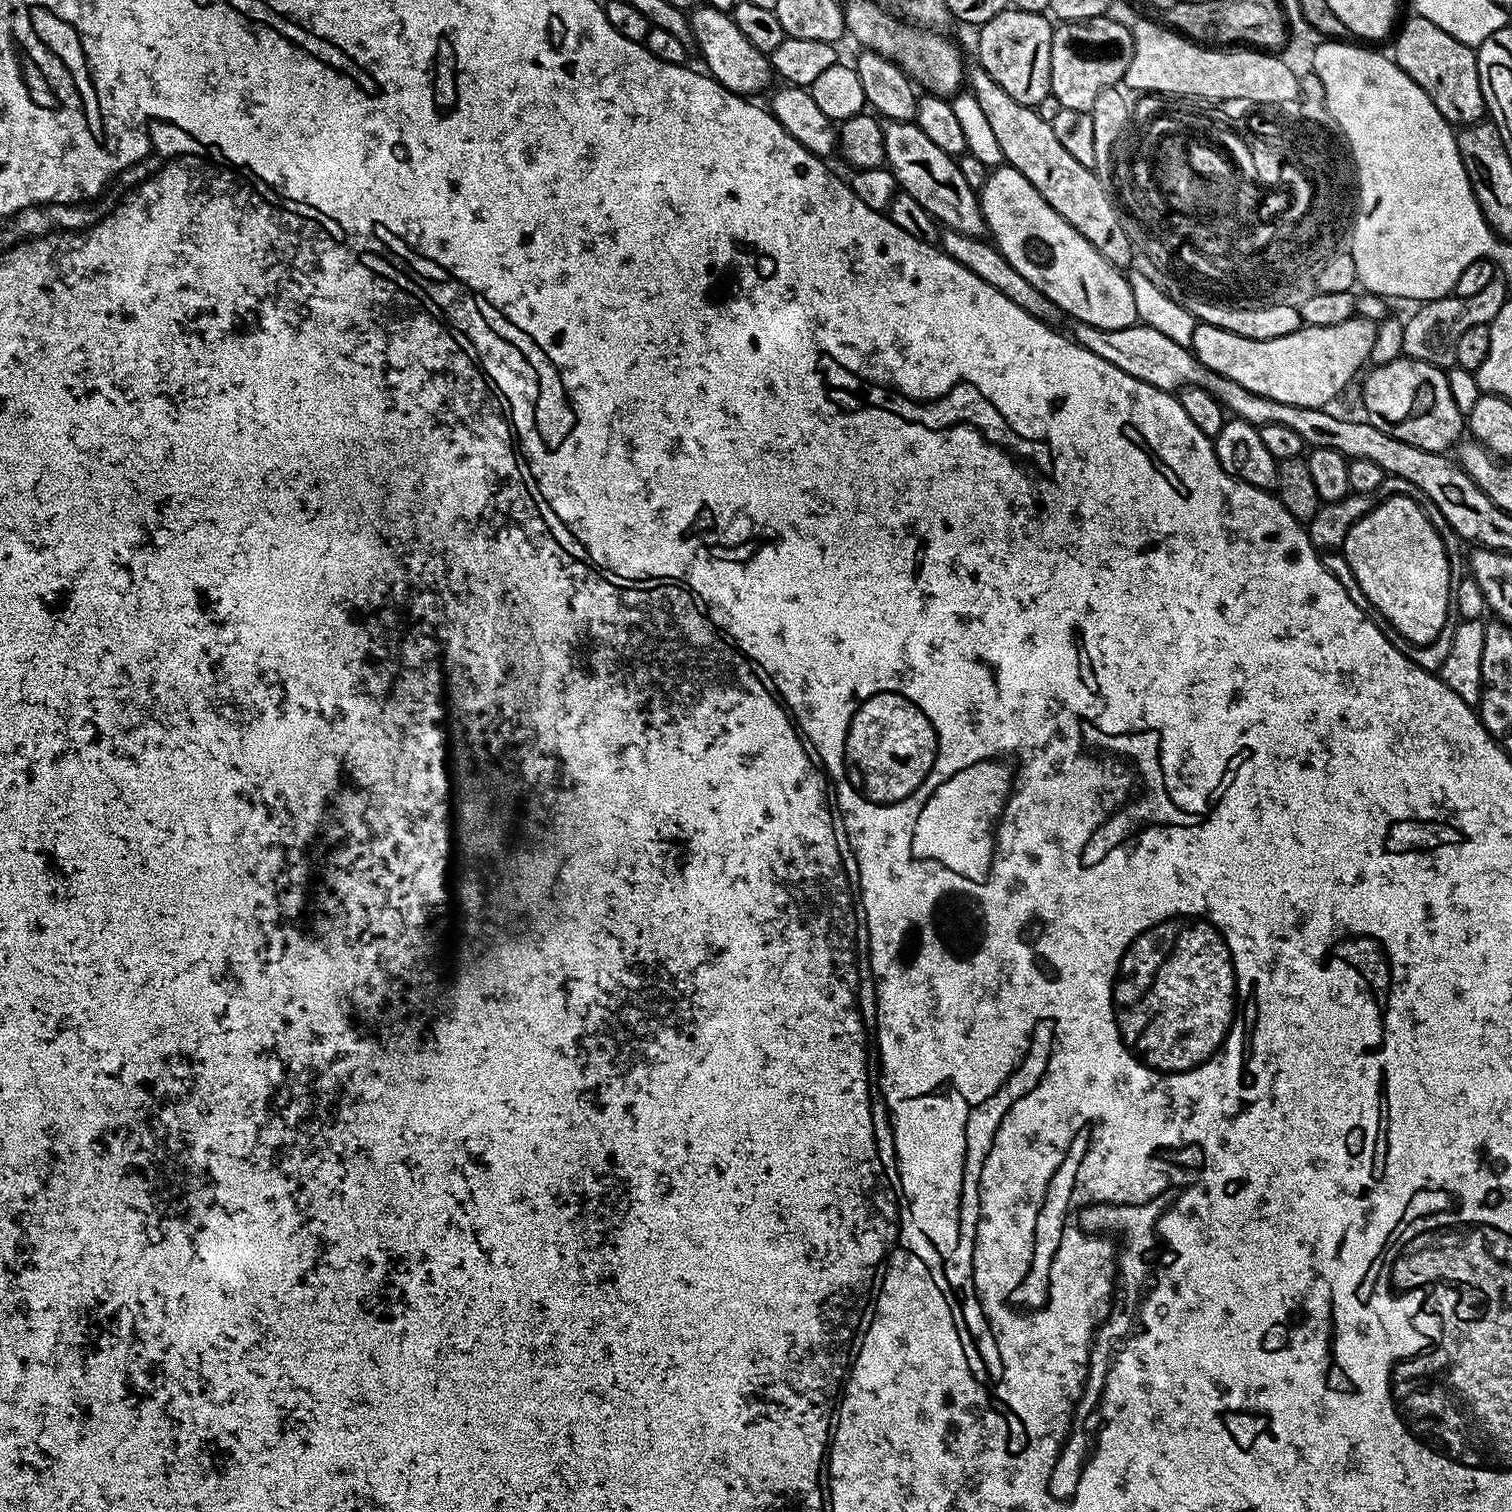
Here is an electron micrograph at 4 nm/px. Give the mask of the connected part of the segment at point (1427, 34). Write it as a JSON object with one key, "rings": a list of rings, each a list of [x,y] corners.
{"rings":[[[1413,15],[1396,36],[1396,65],[1434,102],[1434,106],[1453,126],[1477,124],[1485,119],[1484,95],[1473,45],[1458,42],[1446,30],[1426,18]]]}

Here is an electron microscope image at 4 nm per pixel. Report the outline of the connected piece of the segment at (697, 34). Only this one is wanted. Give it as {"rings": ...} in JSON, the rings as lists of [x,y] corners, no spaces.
{"rings":[[[700,6],[691,13],[690,23],[695,47],[700,47],[700,56],[704,59],[703,67],[707,75],[719,82],[722,87],[748,98],[753,95],[751,92],[762,91],[771,80],[774,80],[769,57],[754,46],[750,46],[746,34],[738,30],[729,13],[717,8]]]}

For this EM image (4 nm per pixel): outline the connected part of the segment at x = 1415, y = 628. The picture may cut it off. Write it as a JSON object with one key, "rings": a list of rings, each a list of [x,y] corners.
{"rings":[[[1396,494],[1379,501],[1351,526],[1342,553],[1371,607],[1386,618],[1403,641],[1426,645],[1438,636],[1452,606],[1449,560],[1443,540],[1430,525],[1417,499]]]}

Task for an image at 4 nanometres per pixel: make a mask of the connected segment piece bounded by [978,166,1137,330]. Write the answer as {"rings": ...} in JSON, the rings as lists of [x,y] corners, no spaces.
{"rings":[[[1011,166],[993,167],[978,195],[987,231],[990,236],[992,232],[991,239],[1000,253],[1007,258],[1010,266],[1014,266],[1014,270],[1018,270],[1018,274],[1022,274],[1022,278],[1026,278],[1026,282],[1038,286],[1038,290],[1042,290],[1050,302],[1059,306],[1065,317],[1081,320],[1102,330],[1122,330],[1137,323],[1134,294],[1128,285],[1127,275],[1107,261],[1074,226],[1070,226],[1066,218],[1056,213],[1018,169]]]}

